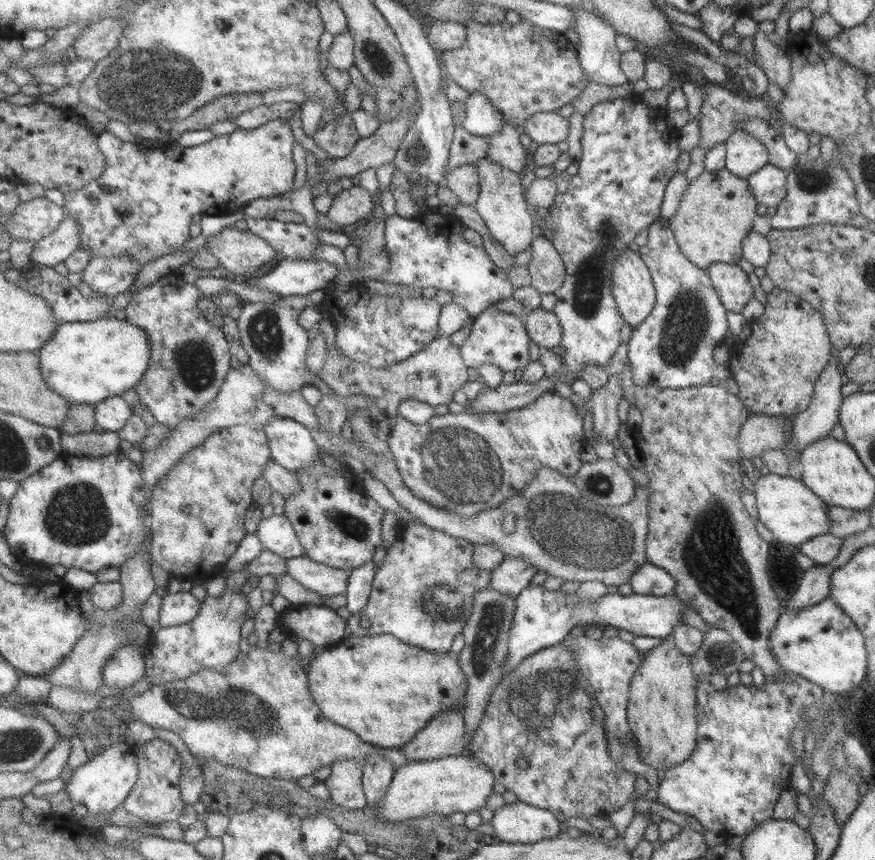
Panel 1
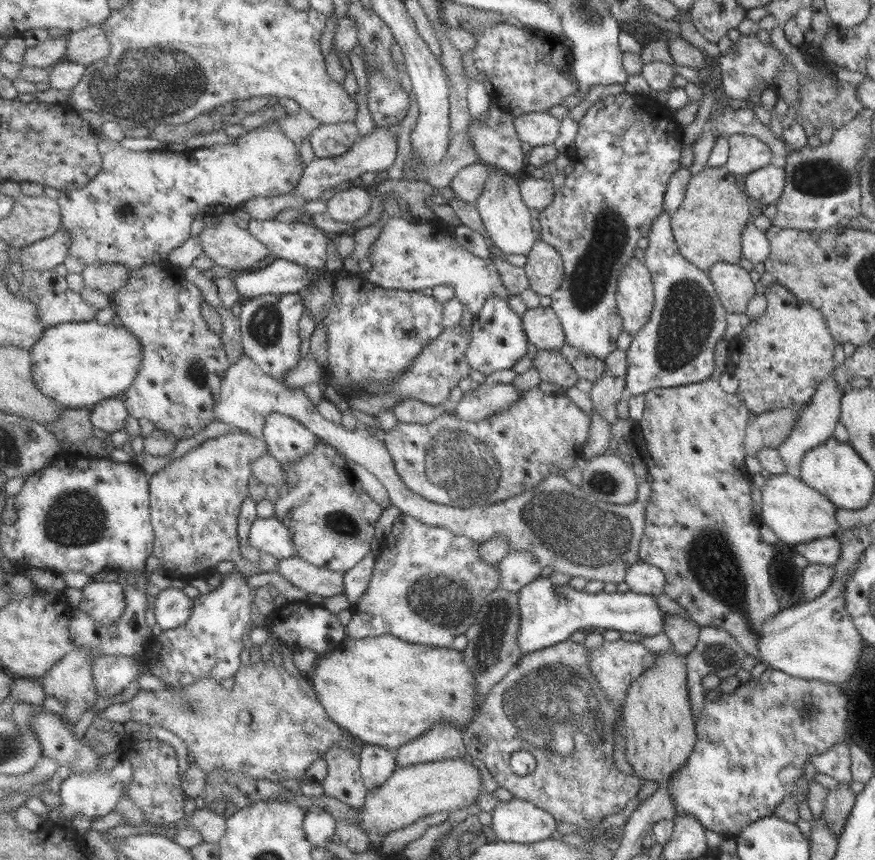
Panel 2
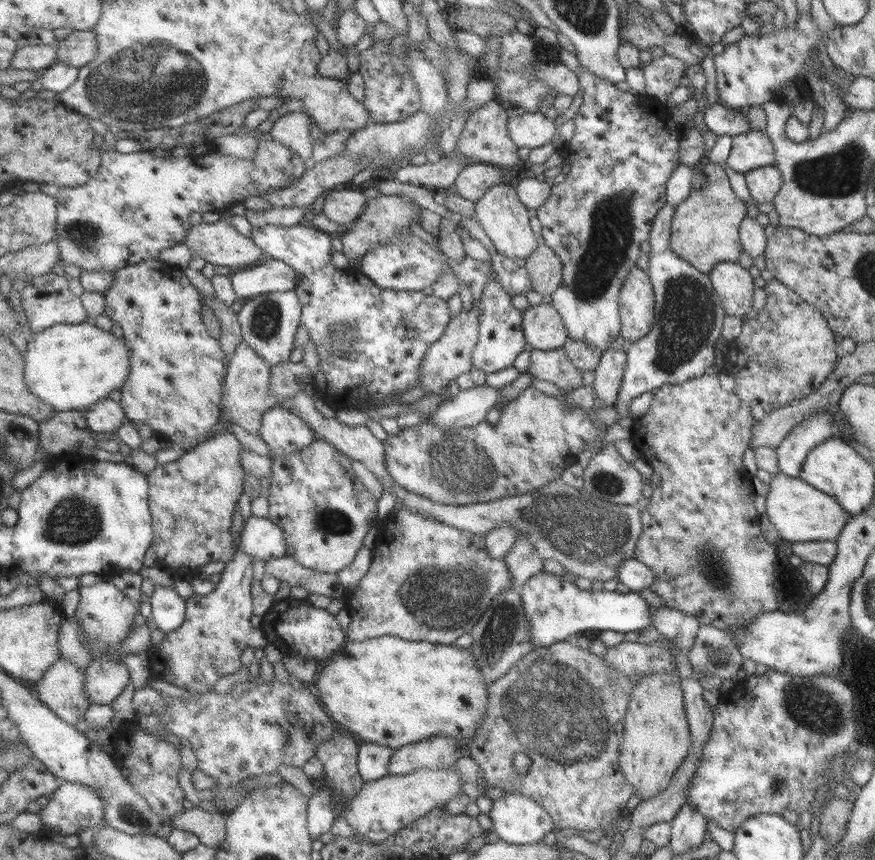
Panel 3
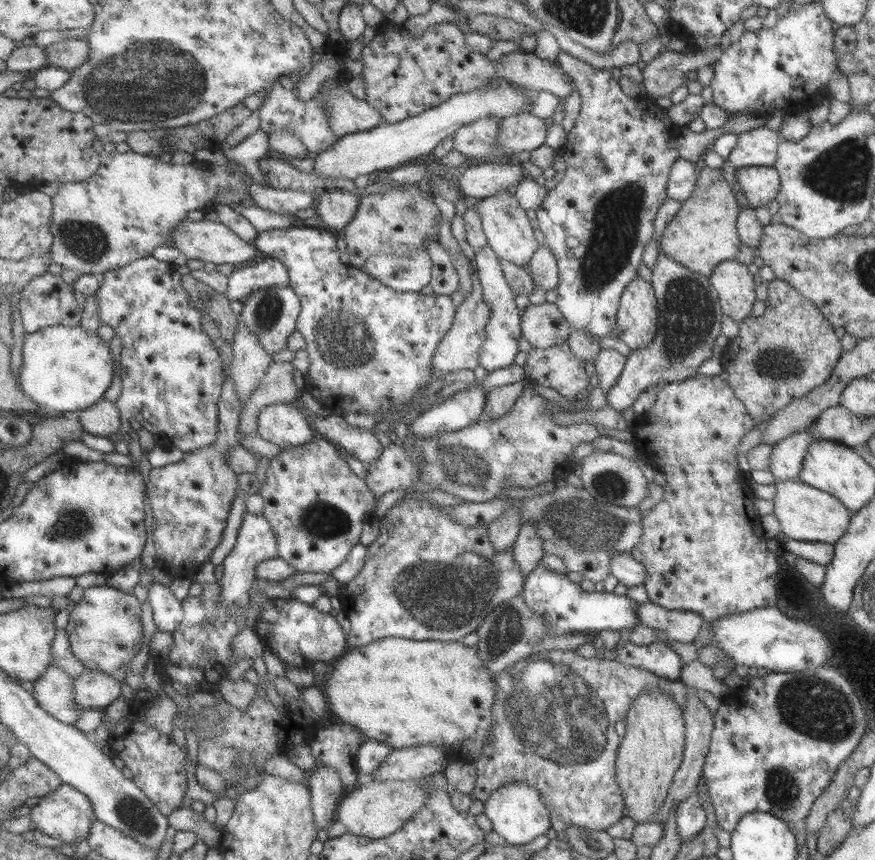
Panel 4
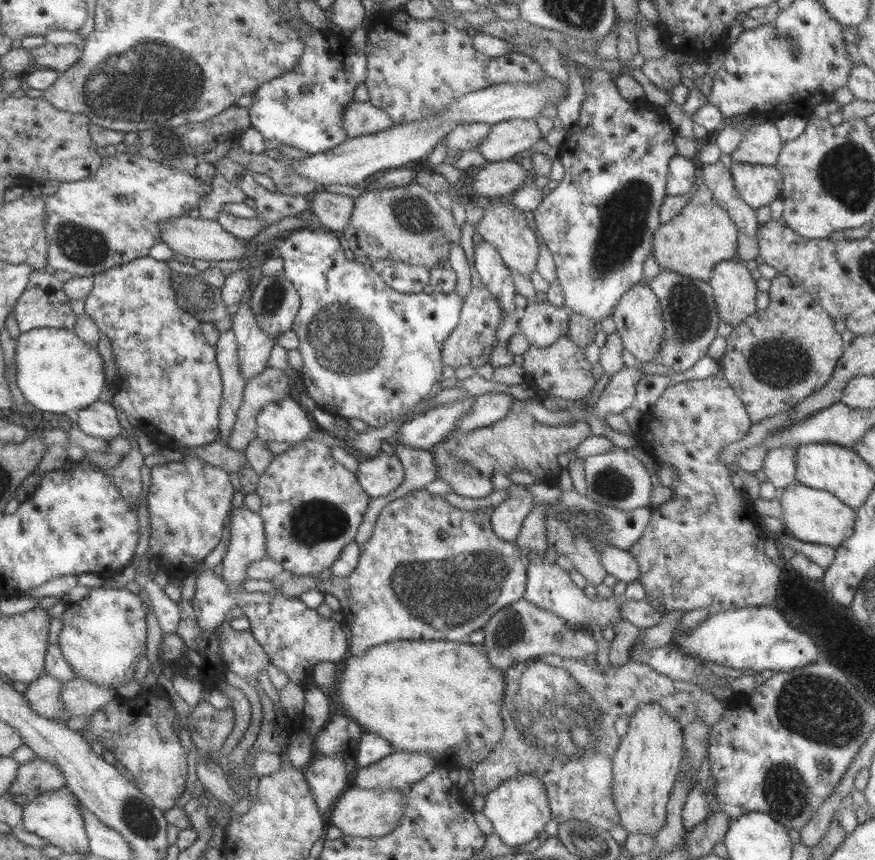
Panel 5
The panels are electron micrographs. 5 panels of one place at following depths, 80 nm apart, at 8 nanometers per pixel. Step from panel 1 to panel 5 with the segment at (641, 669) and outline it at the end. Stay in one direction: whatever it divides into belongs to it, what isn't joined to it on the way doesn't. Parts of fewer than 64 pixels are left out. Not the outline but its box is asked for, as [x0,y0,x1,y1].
[611,703,684,836]

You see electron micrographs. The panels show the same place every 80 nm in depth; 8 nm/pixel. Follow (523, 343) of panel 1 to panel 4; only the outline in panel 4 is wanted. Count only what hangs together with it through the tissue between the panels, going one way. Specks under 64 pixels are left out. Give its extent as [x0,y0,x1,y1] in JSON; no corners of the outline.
[469,246,521,372]

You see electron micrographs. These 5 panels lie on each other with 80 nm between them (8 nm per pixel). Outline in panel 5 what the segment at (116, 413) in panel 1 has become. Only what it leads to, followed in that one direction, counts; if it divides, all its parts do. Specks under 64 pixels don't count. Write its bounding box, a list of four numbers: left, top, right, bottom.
[74,400,121,441]

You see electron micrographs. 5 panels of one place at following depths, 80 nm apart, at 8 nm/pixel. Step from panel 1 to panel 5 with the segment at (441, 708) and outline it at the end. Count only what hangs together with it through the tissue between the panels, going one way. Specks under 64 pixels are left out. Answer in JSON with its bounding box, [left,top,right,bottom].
[332,640,505,771]

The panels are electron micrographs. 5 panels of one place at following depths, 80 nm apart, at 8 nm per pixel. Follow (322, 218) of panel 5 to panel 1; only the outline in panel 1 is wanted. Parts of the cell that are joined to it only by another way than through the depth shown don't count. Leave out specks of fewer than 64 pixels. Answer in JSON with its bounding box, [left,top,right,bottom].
[325,186,372,228]

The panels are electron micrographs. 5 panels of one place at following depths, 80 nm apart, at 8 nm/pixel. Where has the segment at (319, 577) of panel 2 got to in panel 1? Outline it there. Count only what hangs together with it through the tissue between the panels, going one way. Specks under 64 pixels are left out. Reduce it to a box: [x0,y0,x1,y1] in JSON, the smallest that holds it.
[286,556,348,596]

